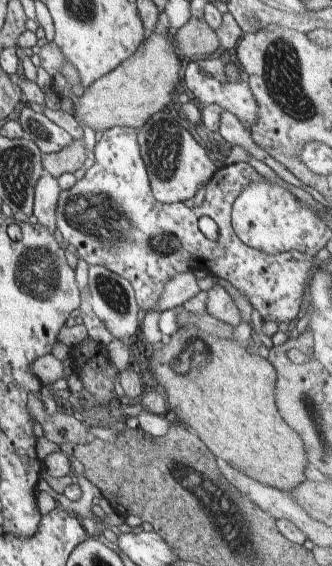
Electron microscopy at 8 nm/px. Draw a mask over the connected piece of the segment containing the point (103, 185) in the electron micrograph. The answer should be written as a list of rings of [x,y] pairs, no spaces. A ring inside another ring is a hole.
[[[115,126],[98,135],[93,152],[95,160],[81,180],[72,188],[63,190],[56,206],[56,228],[66,244],[72,244],[78,256],[89,266],[103,266],[129,280],[134,288],[137,304],[142,314],[154,310],[158,304],[164,286],[176,274],[204,269],[210,275],[216,275],[230,282],[246,297],[254,310],[262,315],[264,321],[291,322],[299,318],[306,300],[307,286],[316,270],[314,258],[298,252],[284,254],[266,254],[244,244],[236,236],[231,223],[234,201],[240,192],[254,180],[262,180],[256,169],[249,163],[240,162],[218,167],[212,180],[207,184],[205,199],[201,206],[189,208],[183,202],[162,204],[154,198],[148,178],[146,164],[140,154],[138,129]],[[210,216],[219,228],[218,240],[208,240],[198,229],[198,220]]]

